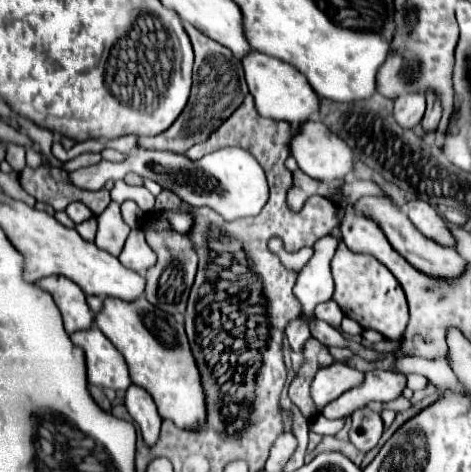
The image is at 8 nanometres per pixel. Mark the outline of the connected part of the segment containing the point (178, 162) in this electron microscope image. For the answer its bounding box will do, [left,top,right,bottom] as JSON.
[70,147,268,221]

